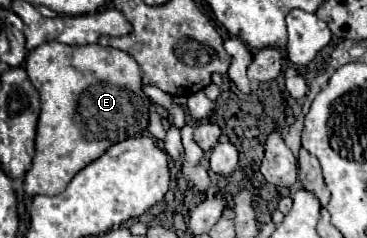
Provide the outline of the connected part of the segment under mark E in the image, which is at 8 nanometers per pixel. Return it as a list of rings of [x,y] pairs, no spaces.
[[[49,41],[29,51],[25,71],[41,101],[33,167],[23,185],[27,195],[59,195],[85,165],[101,157],[111,145],[139,137],[149,127],[151,101],[143,93],[139,65],[121,49],[71,47]]]

